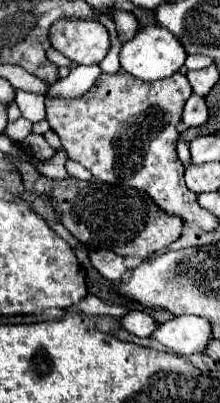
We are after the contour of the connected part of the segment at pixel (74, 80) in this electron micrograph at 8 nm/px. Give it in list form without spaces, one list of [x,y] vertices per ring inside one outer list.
[[[77,65],[71,69],[71,73],[65,79],[59,79],[57,83],[51,85],[49,97],[81,97],[87,93],[95,83],[97,77],[101,75],[99,65]]]

